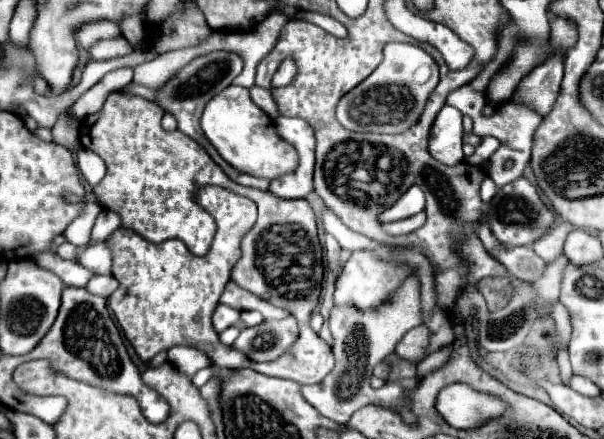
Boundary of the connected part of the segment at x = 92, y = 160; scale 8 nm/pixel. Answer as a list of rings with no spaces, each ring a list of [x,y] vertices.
[[[86,148],[78,150],[78,168],[90,186],[96,186],[100,182],[100,178],[104,176],[104,162],[100,160],[98,154],[94,154],[92,150],[86,150]]]

